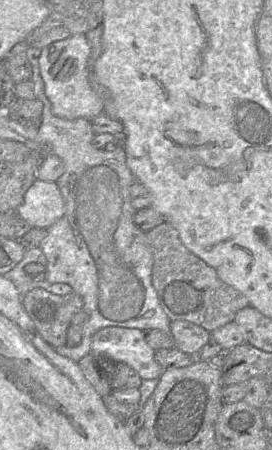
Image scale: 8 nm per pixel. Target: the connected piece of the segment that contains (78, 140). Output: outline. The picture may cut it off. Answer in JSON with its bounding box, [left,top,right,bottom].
[38,105,171,363]

